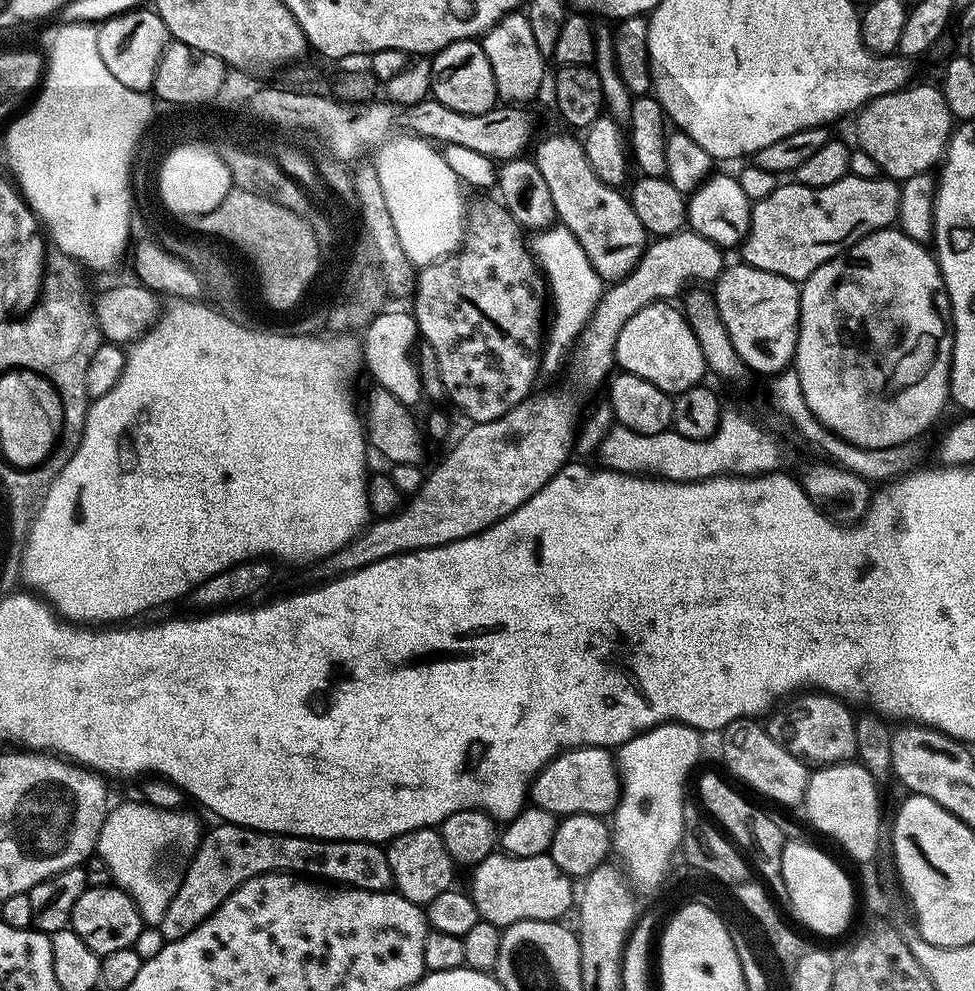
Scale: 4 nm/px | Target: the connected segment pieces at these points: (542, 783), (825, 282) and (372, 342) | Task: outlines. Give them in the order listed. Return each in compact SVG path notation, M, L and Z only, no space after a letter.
M569 748L536 775L530 789L530 800L535 807L553 812L557 818L578 814L604 818L619 804L620 790L620 769L609 749Z
M899 227L880 228L864 236L857 244L850 244L839 256L828 260L814 274L803 281L800 288L800 332L796 336L796 355L794 370L798 374L798 382L802 382L802 394L806 398L806 406L816 415L817 420L828 431L840 436L843 440L856 446L870 450L893 448L899 444L913 443L936 419L940 411L950 400L948 375L952 365L952 307L948 301L948 291L944 285L944 276L940 272L940 264L935 255L928 252L919 240L912 240Z
M380 311L368 326L363 329L362 364L370 375L376 379L379 387L385 388L398 402L409 406L416 406L424 396L424 387L420 381L420 366L416 362L414 349L418 344L420 328L416 325L415 315L408 312Z

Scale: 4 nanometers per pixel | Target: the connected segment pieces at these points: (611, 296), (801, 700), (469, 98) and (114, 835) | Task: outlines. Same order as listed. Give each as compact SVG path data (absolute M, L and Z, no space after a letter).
M691 230L655 237L645 247L643 256L636 261L635 268L628 275L605 287L586 326L580 331L580 336L570 352L575 390L592 392L613 375L616 364L616 339L622 326L626 326L626 322L630 322L630 318L634 318L638 310L642 310L655 300L671 301L676 298L672 296L679 297L685 289L692 286L687 284L692 284L695 280L714 282L726 267L724 256L725 249L719 248L710 238L704 238L702 234Z
M804 690L793 694L779 701L766 716L766 731L770 738L808 766L851 761L856 756L855 725L856 716L845 701L819 690Z
M479 39L450 42L443 50L435 53L430 60L430 75L432 78L431 99L442 102L442 106L450 106L450 110L458 110L458 114L486 114L486 110L497 107L494 70L490 70L490 58L486 58L486 50Z
M128 800L117 808L115 805L109 811L96 843L96 852L106 862L106 866L110 866L111 883L122 888L136 903L145 925L159 926L174 888L156 873L156 856L171 848L181 848L185 854L195 852L196 845L200 843L202 827L199 818L192 812L186 812L183 807L160 809L136 800Z

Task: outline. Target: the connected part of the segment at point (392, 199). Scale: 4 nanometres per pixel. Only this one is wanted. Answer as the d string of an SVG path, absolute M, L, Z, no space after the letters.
M395 136L385 139L375 149L378 182L382 182L386 206L390 206L390 218L394 218L394 230L398 230L406 254L413 257L417 265L433 264L456 251L464 242L465 189L454 170L446 166L443 151L435 143L423 136Z

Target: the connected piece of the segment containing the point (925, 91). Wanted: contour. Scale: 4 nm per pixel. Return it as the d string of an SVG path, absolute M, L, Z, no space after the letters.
M932 84L905 86L898 92L887 92L885 96L874 98L860 109L856 120L856 140L859 151L870 154L878 162L881 173L897 182L909 180L911 176L931 173L941 163L954 131L954 117L946 106L946 98L939 87Z

